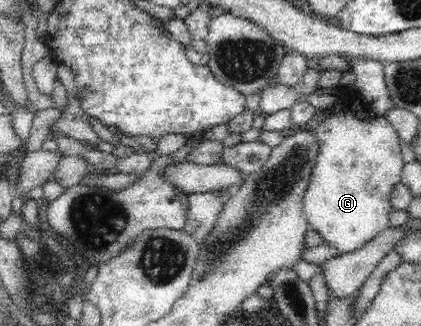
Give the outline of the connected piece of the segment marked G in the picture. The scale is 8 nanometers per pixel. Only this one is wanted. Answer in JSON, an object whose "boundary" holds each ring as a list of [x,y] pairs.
{"boundary":[[[349,96],[325,110],[325,122],[315,129],[321,150],[302,200],[302,215],[307,228],[319,234],[323,242],[340,255],[360,250],[390,228],[388,218],[393,209],[390,194],[393,185],[400,182],[405,166],[401,161],[399,136],[386,118],[372,115],[374,119],[368,123],[357,119],[351,110]]]}

